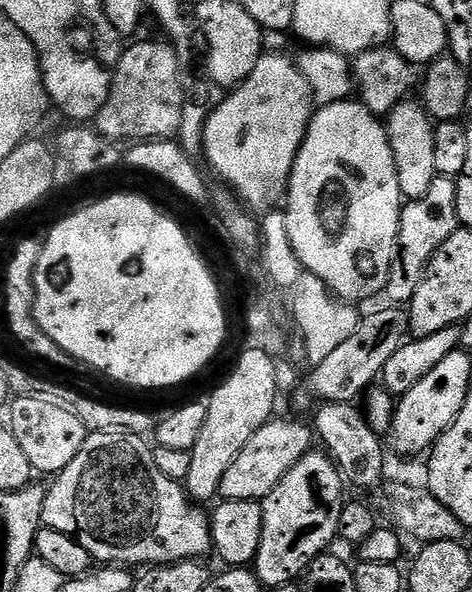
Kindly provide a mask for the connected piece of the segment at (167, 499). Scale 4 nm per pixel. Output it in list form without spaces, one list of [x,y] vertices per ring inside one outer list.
[[[115,430],[89,432],[86,442],[82,446],[82,450],[78,450],[74,462],[70,462],[70,466],[66,466],[66,470],[62,470],[53,479],[56,481],[53,482],[52,488],[50,484],[50,487],[45,491],[44,505],[42,506],[43,527],[53,528],[62,534],[73,536],[91,554],[93,561],[99,562],[104,566],[133,566],[132,564],[155,566],[158,564],[173,564],[179,560],[198,560],[207,557],[212,552],[212,525],[209,513],[207,511],[203,512],[200,509],[203,507],[193,503],[186,491],[185,485],[181,481],[166,478],[158,471],[158,466],[154,466],[152,448],[144,440],[147,439],[143,435],[134,432],[117,432]]]

